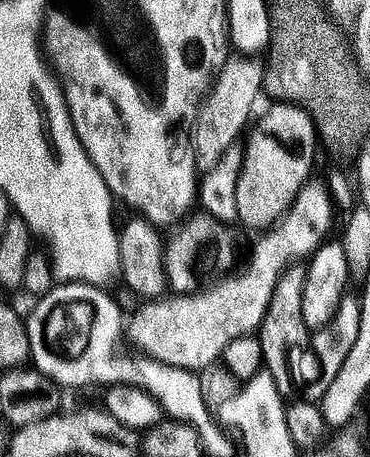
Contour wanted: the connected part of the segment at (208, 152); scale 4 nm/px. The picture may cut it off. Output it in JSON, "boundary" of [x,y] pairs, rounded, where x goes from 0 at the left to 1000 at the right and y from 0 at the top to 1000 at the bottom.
{"boundary":[[[673,123],[619,129],[586,164],[573,197],[546,221],[519,293],[530,363],[541,379],[551,381],[581,368],[616,324],[643,313],[643,300],[662,276],[668,280],[676,274],[695,214],[714,195],[716,144],[700,133],[705,131]]]}

